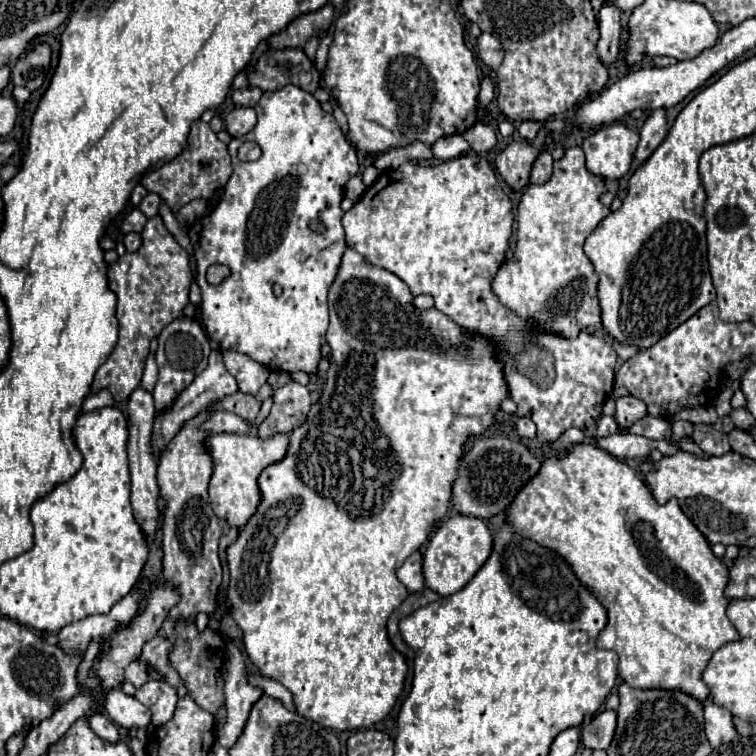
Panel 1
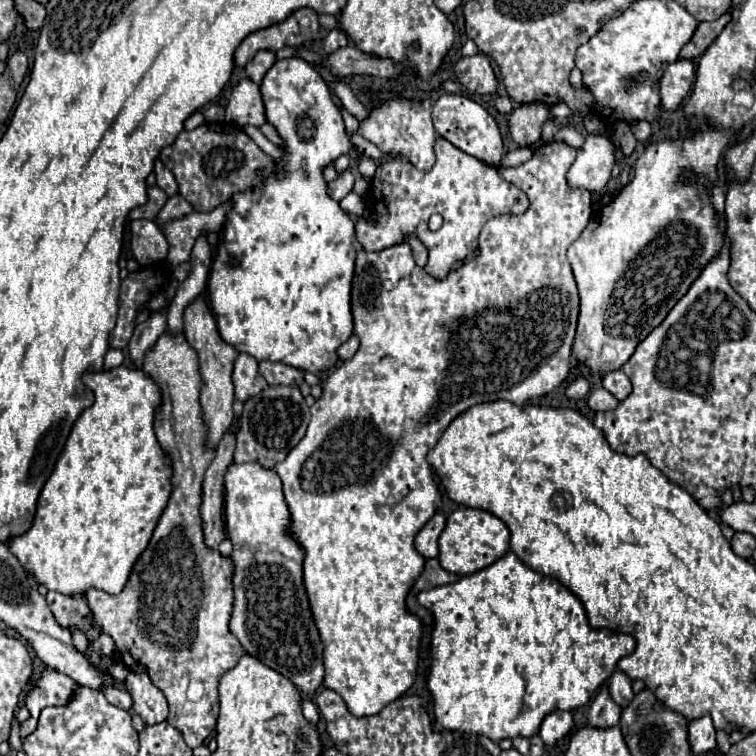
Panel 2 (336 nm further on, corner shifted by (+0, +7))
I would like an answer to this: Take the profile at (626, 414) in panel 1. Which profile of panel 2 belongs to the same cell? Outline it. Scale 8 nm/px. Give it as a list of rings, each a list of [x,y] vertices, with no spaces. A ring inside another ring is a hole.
[[[611,371],[603,377],[603,387],[619,401],[631,395],[631,381],[623,371]]]

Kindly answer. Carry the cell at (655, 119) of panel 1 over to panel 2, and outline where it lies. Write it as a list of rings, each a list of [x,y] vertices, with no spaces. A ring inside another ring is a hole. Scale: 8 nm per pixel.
[[[679,59],[673,65],[669,65],[659,81],[659,95],[661,95],[661,109],[667,113],[677,111],[693,83],[695,71],[693,63],[689,59]]]

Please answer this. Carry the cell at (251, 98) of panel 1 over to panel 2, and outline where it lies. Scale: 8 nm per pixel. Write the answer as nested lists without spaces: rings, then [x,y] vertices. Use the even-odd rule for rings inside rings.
[[[259,51],[247,65],[245,65],[245,75],[255,81],[257,85],[261,83],[263,75],[271,69],[271,65],[275,63],[275,53],[273,51]]]

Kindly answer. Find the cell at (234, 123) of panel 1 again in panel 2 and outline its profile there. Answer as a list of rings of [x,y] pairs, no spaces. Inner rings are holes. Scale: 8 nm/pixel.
[[[241,79],[239,85],[231,91],[225,121],[245,127],[255,125],[261,127],[265,123],[265,111],[263,111],[263,99],[259,93],[259,85],[255,85],[249,79]]]

